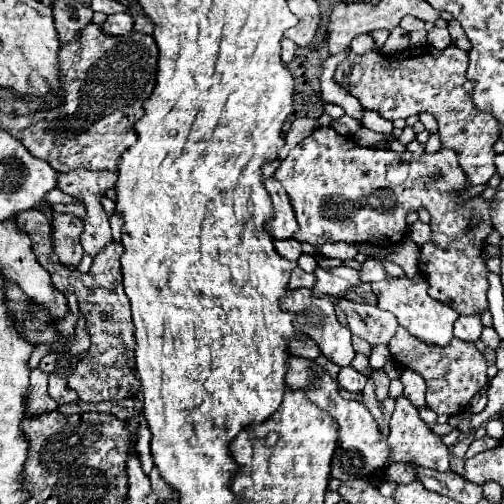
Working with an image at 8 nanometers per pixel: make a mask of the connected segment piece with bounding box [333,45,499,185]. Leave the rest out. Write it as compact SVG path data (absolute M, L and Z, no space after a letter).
M421 45L397 55L381 55L379 51L355 55L349 51L345 61L337 65L333 79L339 85L353 85L351 95L359 99L361 107L377 111L387 121L431 113L439 125L441 147L457 153L469 185L485 185L495 175L493 143L499 139L499 123L488 110L475 107L475 83L465 77L467 63L467 53L455 45L441 51L431 45Z

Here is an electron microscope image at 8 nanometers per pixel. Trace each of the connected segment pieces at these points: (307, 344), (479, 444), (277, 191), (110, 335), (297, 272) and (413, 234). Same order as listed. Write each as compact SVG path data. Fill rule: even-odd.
M299 337L299 339L293 339L289 341L289 355L297 355L297 357L305 357L305 359L317 359L321 353L319 353L319 347L307 339L307 337Z
M487 435L483 437L482 439L476 439L469 446L465 454L465 458L469 459L478 453L481 453L489 449L493 449L497 447L497 445L499 445L499 441L495 441L495 439Z
M273 177L265 179L263 185L265 185L265 189L267 189L267 193L271 195L271 201L273 201L273 219L269 219L265 223L265 231L269 231L269 235L273 239L291 239L297 233L299 225L297 225L291 201L285 195L285 189Z
M29 209L17 215L17 225L31 237L33 253L37 261L49 271L53 285L61 293L75 293L79 299L79 307L87 321L87 331L91 335L91 347L87 355L77 361L73 373L69 375L69 387L77 391L81 401L115 401L127 399L129 391L141 391L141 381L135 371L135 339L133 339L133 323L129 313L129 299L123 291L123 277L119 267L119 257L123 255L121 243L109 243L101 253L95 255L93 265L87 273L79 273L73 267L65 267L59 261L51 259L53 239L51 239L51 223L47 217Z
M295 267L293 269L293 273L291 273L291 279L289 279L289 289L299 289L299 287L313 287L313 283L315 283L315 275L313 273L305 273L305 271L301 271L299 267Z
M419 219L409 227L409 237L411 237L417 245L427 243L427 241L429 241L429 235L431 235L429 225L427 225L427 223L423 223L423 221L419 221Z

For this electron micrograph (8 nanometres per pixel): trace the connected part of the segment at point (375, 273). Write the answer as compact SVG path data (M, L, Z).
M367 257L367 261L361 265L359 273L361 273L361 281L381 281L387 277L383 265L371 257Z

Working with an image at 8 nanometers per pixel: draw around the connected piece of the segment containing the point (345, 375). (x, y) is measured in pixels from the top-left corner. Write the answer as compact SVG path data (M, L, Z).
M351 365L349 367L343 367L339 371L339 377L337 379L339 379L339 385L345 391L351 391L351 393L361 393L363 387L365 387L365 383L367 383L367 379L361 373L357 373Z

